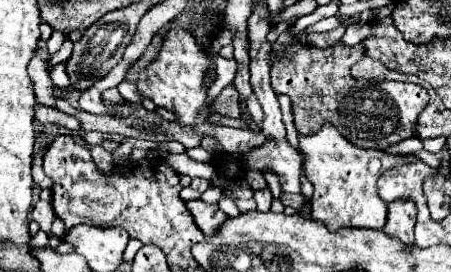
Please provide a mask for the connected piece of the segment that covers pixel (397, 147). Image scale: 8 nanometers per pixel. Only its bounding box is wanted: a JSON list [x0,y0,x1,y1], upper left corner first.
[383,138,423,156]

